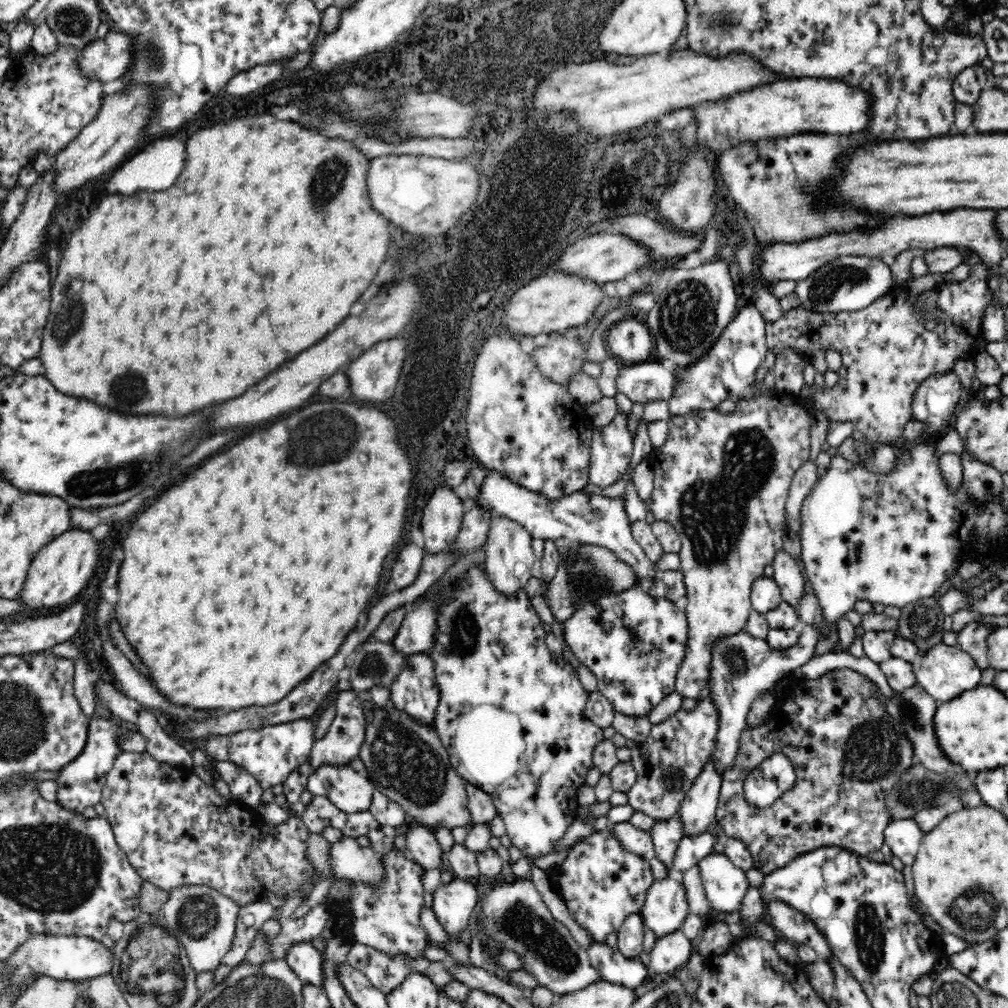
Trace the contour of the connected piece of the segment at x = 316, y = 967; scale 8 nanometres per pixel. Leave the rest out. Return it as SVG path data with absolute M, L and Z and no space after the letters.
M292 942L290 948L286 950L284 959L303 983L322 986L325 975L321 948L316 948L312 942Z

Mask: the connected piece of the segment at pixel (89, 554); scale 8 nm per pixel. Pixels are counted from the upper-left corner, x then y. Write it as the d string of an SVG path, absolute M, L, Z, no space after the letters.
M69 530L42 547L42 551L38 552L29 567L18 596L23 604L22 610L42 610L77 600L100 564L100 546L101 543L94 540L90 532Z

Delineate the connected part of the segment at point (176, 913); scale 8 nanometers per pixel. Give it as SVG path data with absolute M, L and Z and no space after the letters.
M184 885L168 891L168 900L160 912L160 924L170 936L182 942L196 973L214 971L230 950L236 932L238 904L206 885Z

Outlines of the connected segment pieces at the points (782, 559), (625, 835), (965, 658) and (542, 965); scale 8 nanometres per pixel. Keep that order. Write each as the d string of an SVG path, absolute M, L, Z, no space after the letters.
M782 548L775 553L772 578L781 588L781 597L798 610L798 598L804 594L804 572L800 562Z
M630 821L619 822L611 825L613 835L621 842L621 845L630 852L638 854L650 860L655 856L655 846L651 831L640 829Z
M937 644L928 652L922 653L920 662L920 668L915 672L916 682L937 703L948 702L960 696L962 692L966 692L979 685L982 669L977 666L973 656L964 652L958 645Z
M532 879L516 880L510 884L504 884L480 897L483 897L482 911L479 914L483 930L494 940L503 944L506 949L513 950L516 954L519 954L526 969L528 969L526 973L536 977L540 987L550 989L557 997L574 991L584 990L584 988L588 988L592 984L598 984L598 982L604 982L602 974L598 973L598 970L591 963L589 954L574 940L570 930L562 922L552 917L550 910L542 901L536 886L532 883Z

